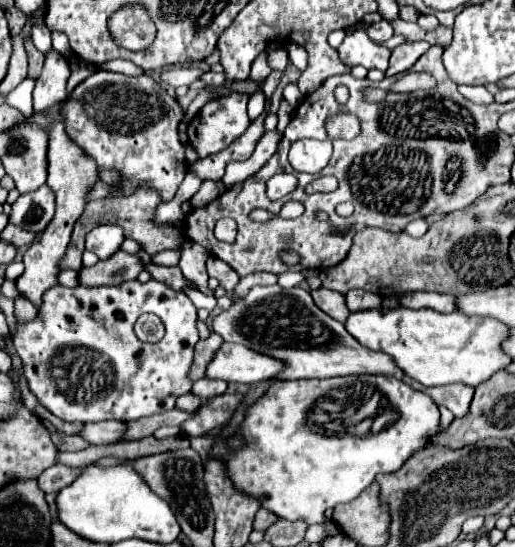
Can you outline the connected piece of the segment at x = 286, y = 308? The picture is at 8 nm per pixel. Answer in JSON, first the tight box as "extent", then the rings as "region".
{"extent":[213,283,473,417],"region":[[[277,283],[269,287],[253,287],[247,297],[235,301],[227,311],[213,317],[213,331],[229,343],[243,343],[245,347],[263,353],[267,357],[279,359],[285,363],[283,371],[275,375],[275,381],[289,379],[325,379],[339,375],[393,375],[413,385],[415,389],[433,397],[435,403],[443,403],[455,417],[463,417],[469,411],[473,399],[473,387],[467,385],[443,385],[443,387],[419,387],[419,383],[407,379],[393,359],[385,353],[371,351],[353,339],[343,323],[325,315],[311,299],[309,291],[303,287],[283,289]]]}

